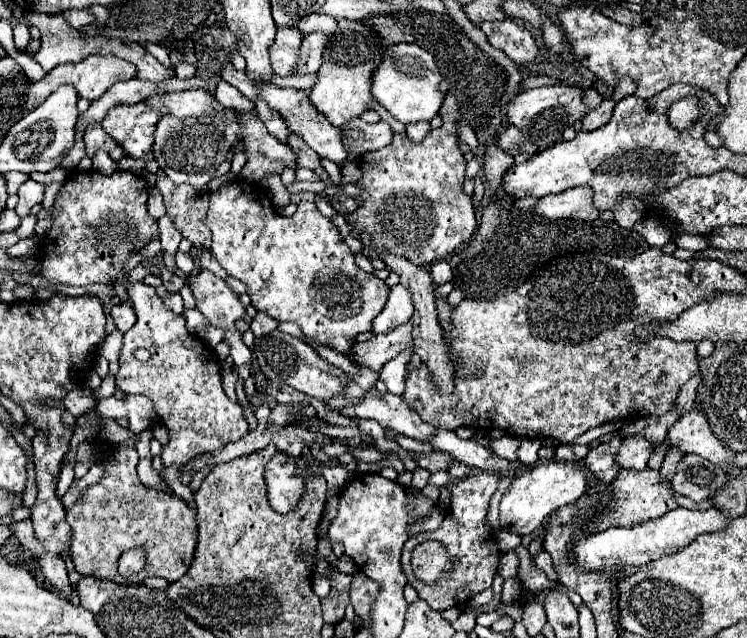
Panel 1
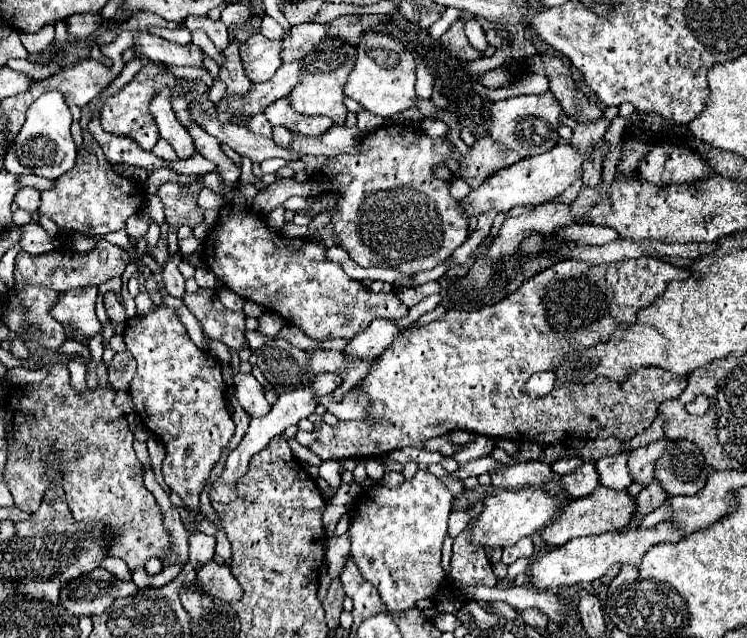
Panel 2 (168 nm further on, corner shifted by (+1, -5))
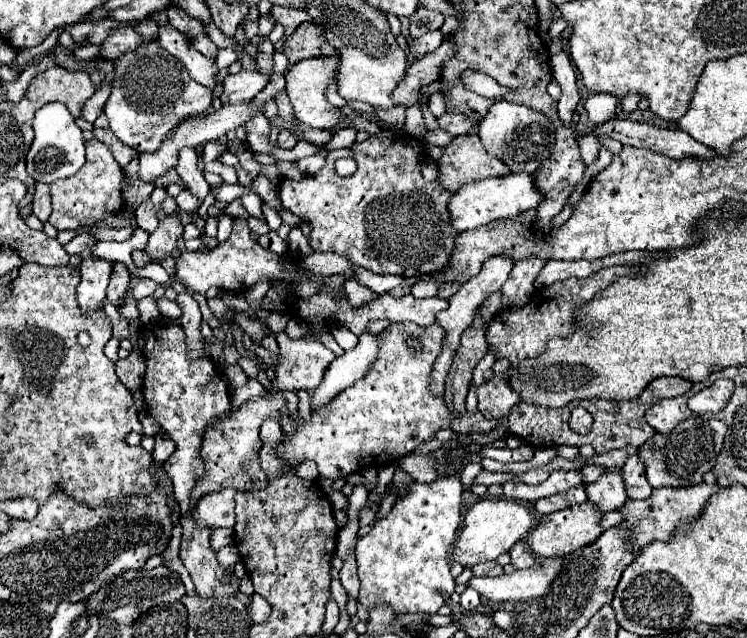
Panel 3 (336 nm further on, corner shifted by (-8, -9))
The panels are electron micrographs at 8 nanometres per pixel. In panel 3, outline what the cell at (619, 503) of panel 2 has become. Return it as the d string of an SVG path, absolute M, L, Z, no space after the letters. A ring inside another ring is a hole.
M582 503L582 505L574 505L556 513L550 513L546 517L538 519L538 527L534 527L534 531L530 531L530 535L526 537L526 543L530 545L530 549L538 555L538 557L564 557L572 551L576 551L582 545L592 543L600 533L602 527L598 525L598 521L602 519L602 513L596 511L596 507L592 503Z

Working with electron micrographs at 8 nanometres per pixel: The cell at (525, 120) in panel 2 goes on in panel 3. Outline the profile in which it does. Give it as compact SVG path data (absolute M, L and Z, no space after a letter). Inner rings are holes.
M496 101L494 105L490 105L486 117L478 123L480 143L490 155L502 159L502 163L506 163L512 173L534 173L538 165L550 157L550 151L554 147L554 135L556 127L546 115L508 101Z

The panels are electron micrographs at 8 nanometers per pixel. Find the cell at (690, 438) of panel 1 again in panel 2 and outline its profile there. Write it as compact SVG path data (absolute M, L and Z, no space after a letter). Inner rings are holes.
M663 437L659 441L653 441L645 447L631 451L629 469L631 469L633 481L637 481L641 485L649 485L655 479L655 461L661 459L661 455L669 447L669 443L671 443L671 439Z

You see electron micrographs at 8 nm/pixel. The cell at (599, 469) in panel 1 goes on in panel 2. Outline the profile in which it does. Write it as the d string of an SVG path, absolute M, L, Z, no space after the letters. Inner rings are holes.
M585 461L573 473L567 473L567 475L561 477L561 487L573 499L593 493L593 489L597 485L599 485L599 475L597 475L597 469L595 469L595 461Z

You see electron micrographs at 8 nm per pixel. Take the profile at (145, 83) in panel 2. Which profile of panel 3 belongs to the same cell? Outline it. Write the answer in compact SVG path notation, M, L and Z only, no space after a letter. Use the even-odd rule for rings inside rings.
M144 41L138 51L130 51L130 55L120 55L118 61L114 61L114 79L112 79L112 93L106 101L104 113L108 111L108 121L112 133L126 145L142 151L156 151L162 143L162 139L186 117L200 115L212 105L212 89L198 85L194 79L188 77L186 67L180 59L172 57L166 49L158 47L158 41Z

